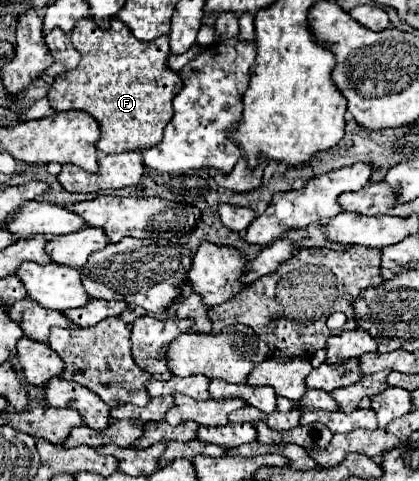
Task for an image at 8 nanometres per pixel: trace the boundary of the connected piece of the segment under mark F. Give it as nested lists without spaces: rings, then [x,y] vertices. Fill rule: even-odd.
[[[83,18],[75,24],[71,42],[79,50],[81,62],[75,70],[55,78],[49,86],[47,98],[51,108],[55,112],[83,110],[91,114],[101,130],[97,150],[105,154],[157,146],[163,138],[165,124],[173,116],[171,102],[183,88],[181,76],[165,68],[165,60],[169,58],[169,36],[141,42],[117,18],[111,20],[109,30],[101,30],[93,20]]]

